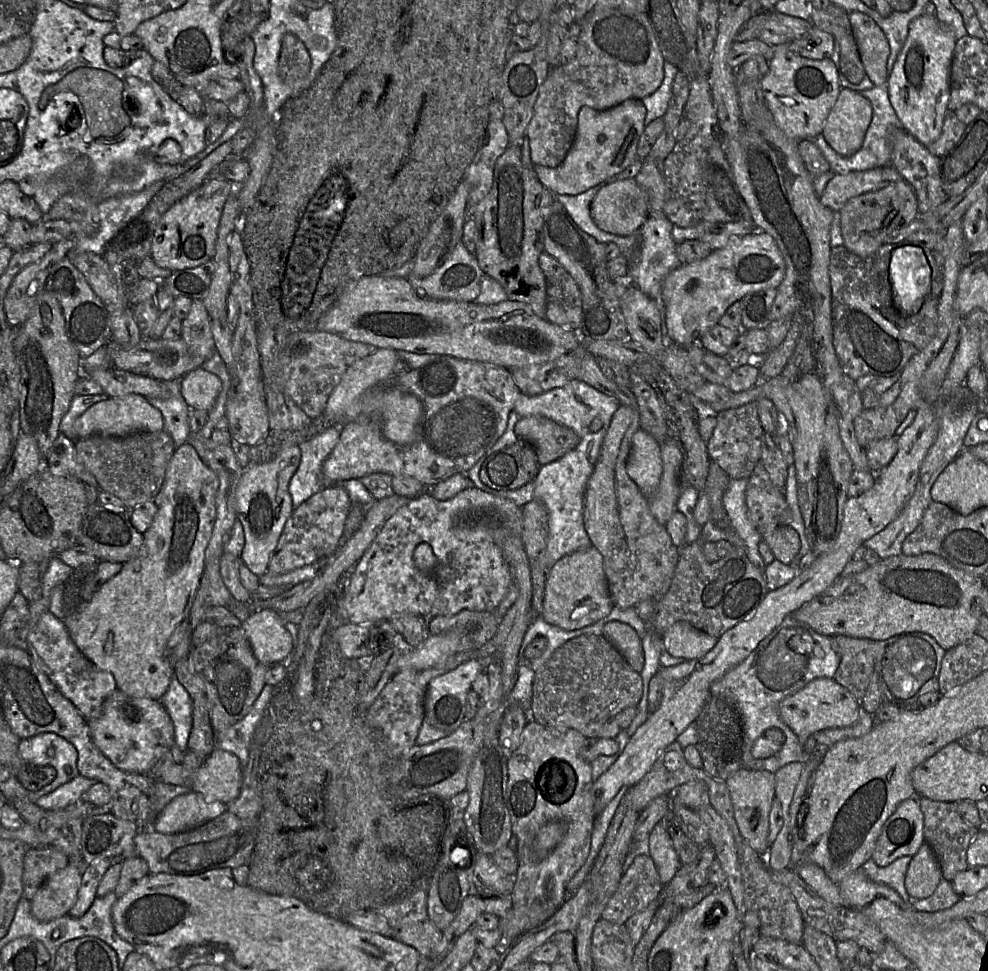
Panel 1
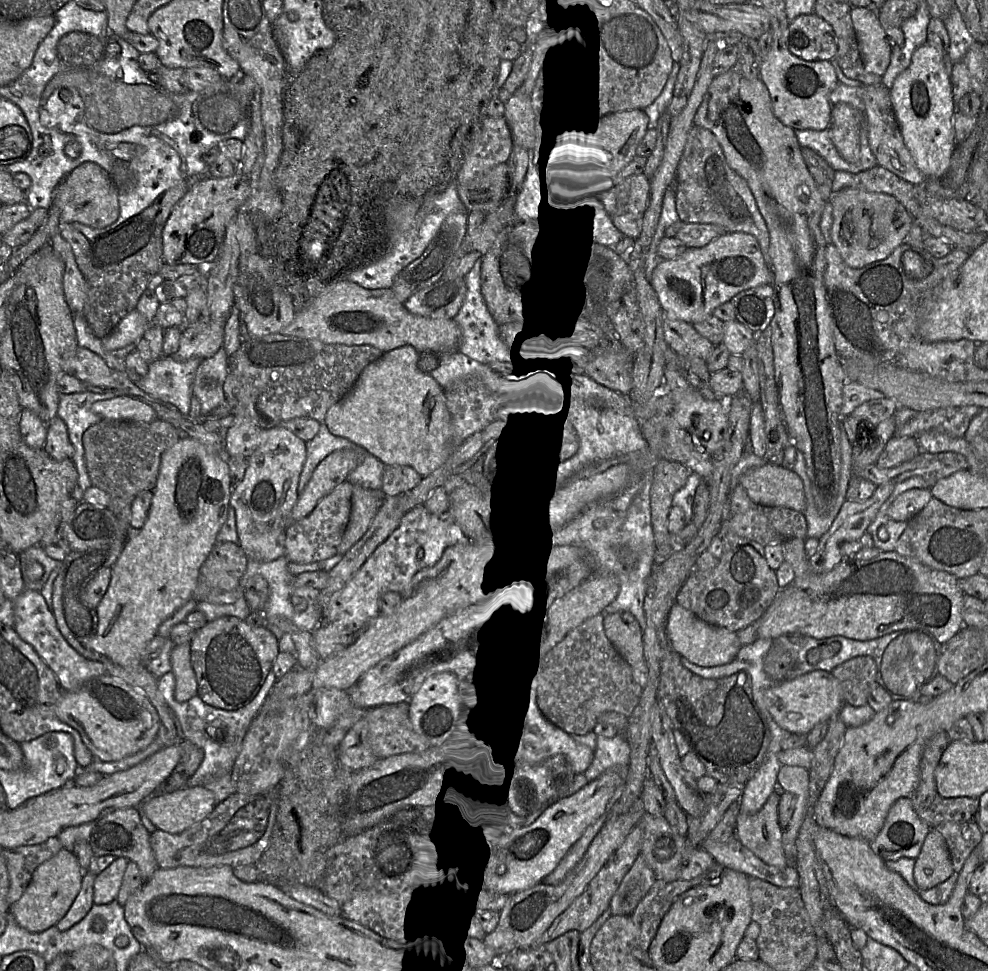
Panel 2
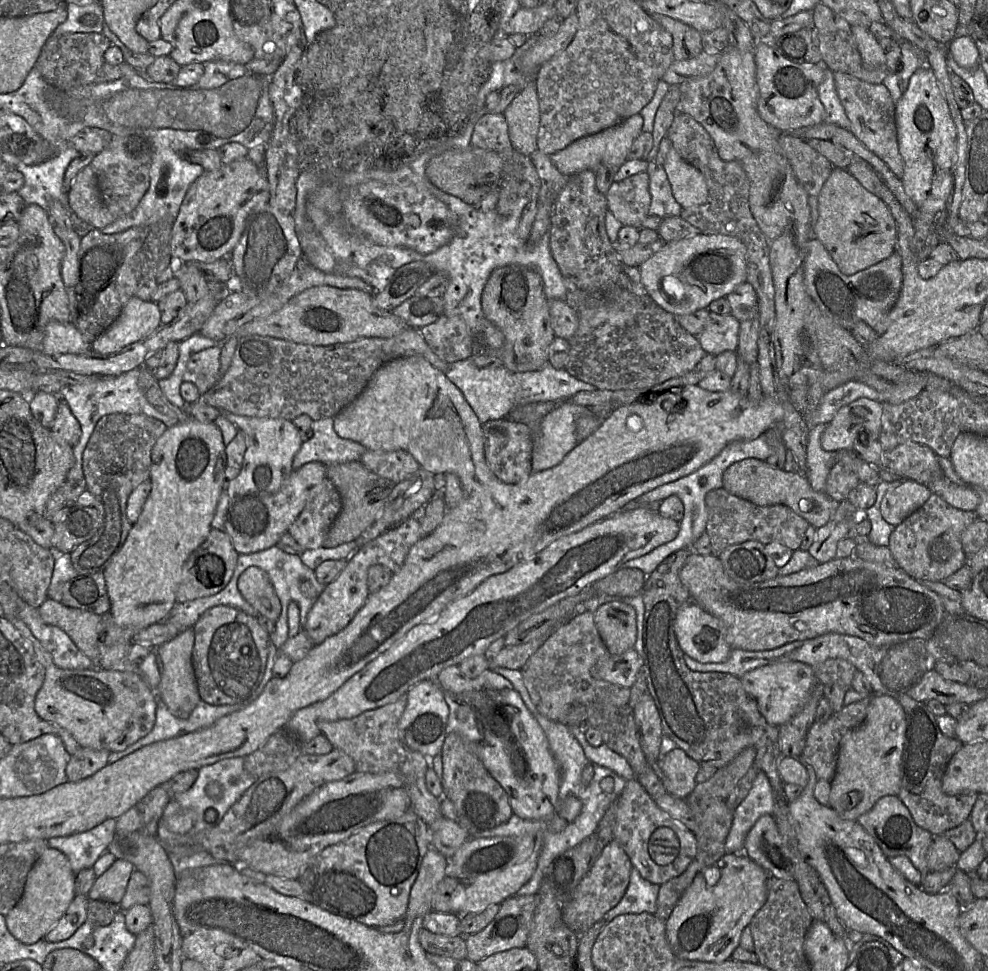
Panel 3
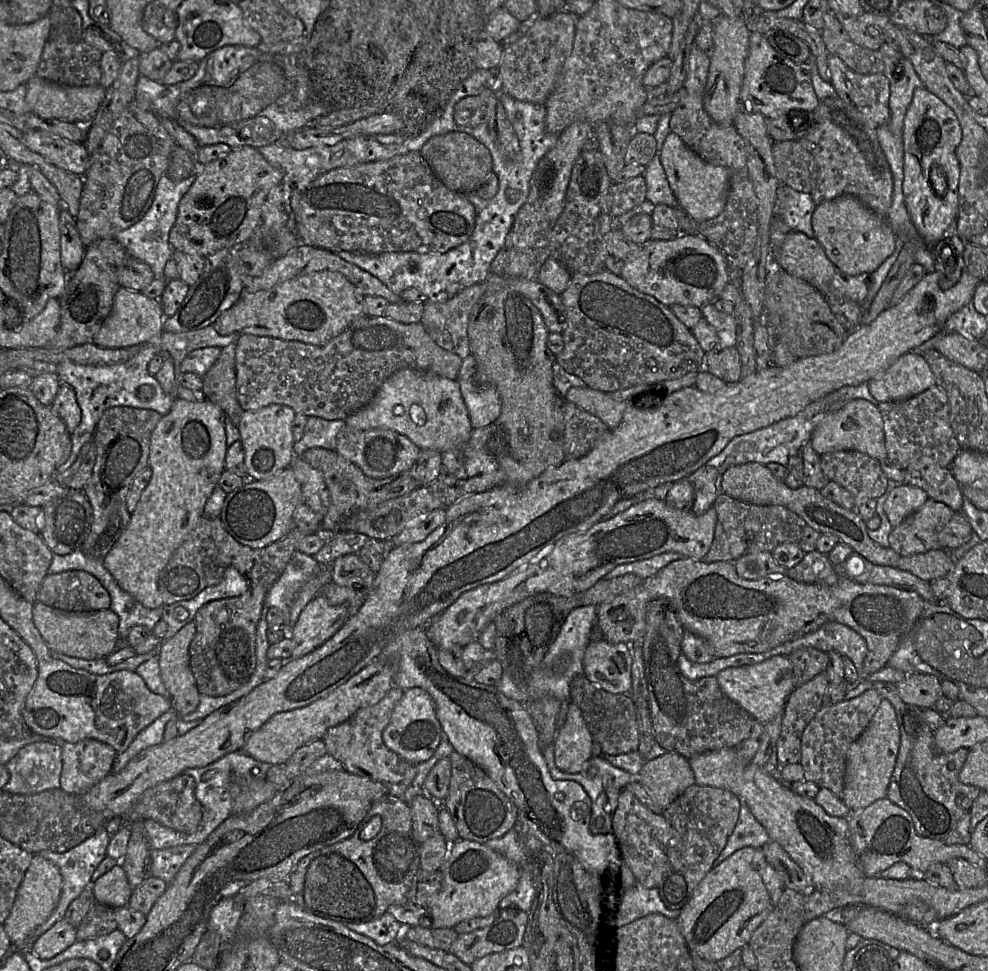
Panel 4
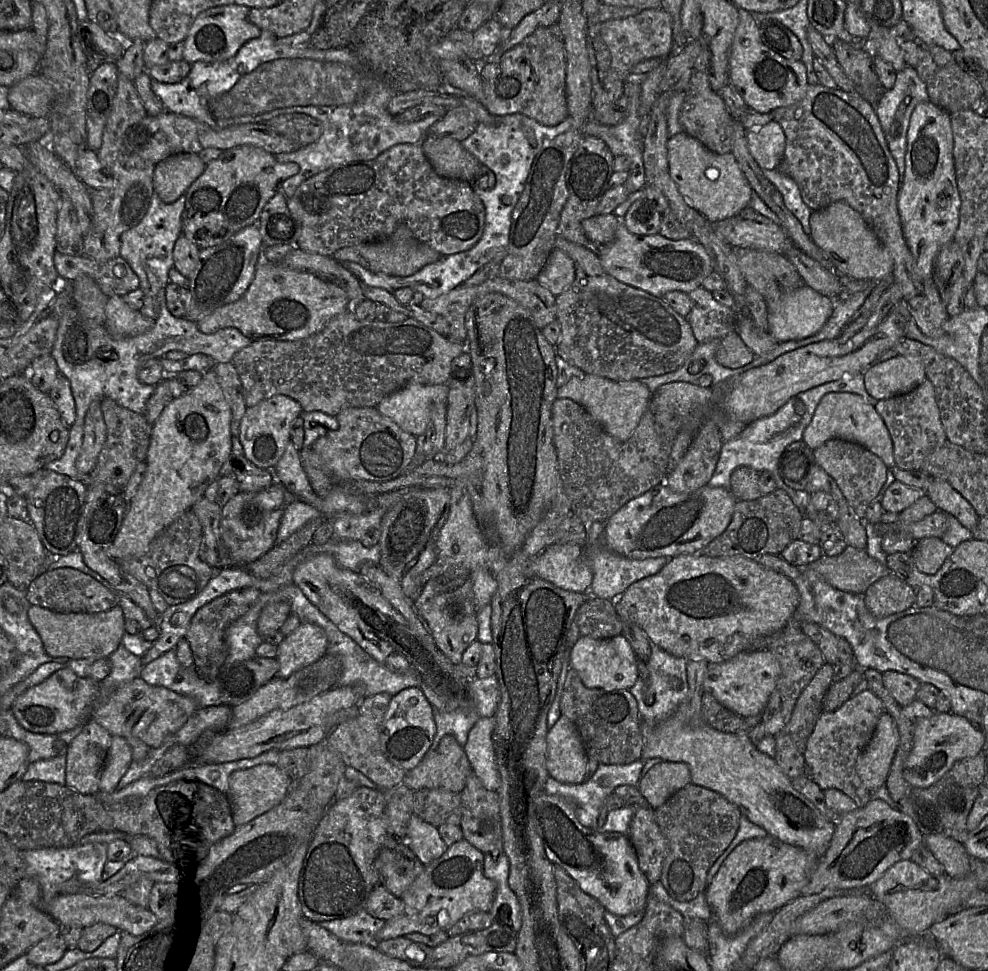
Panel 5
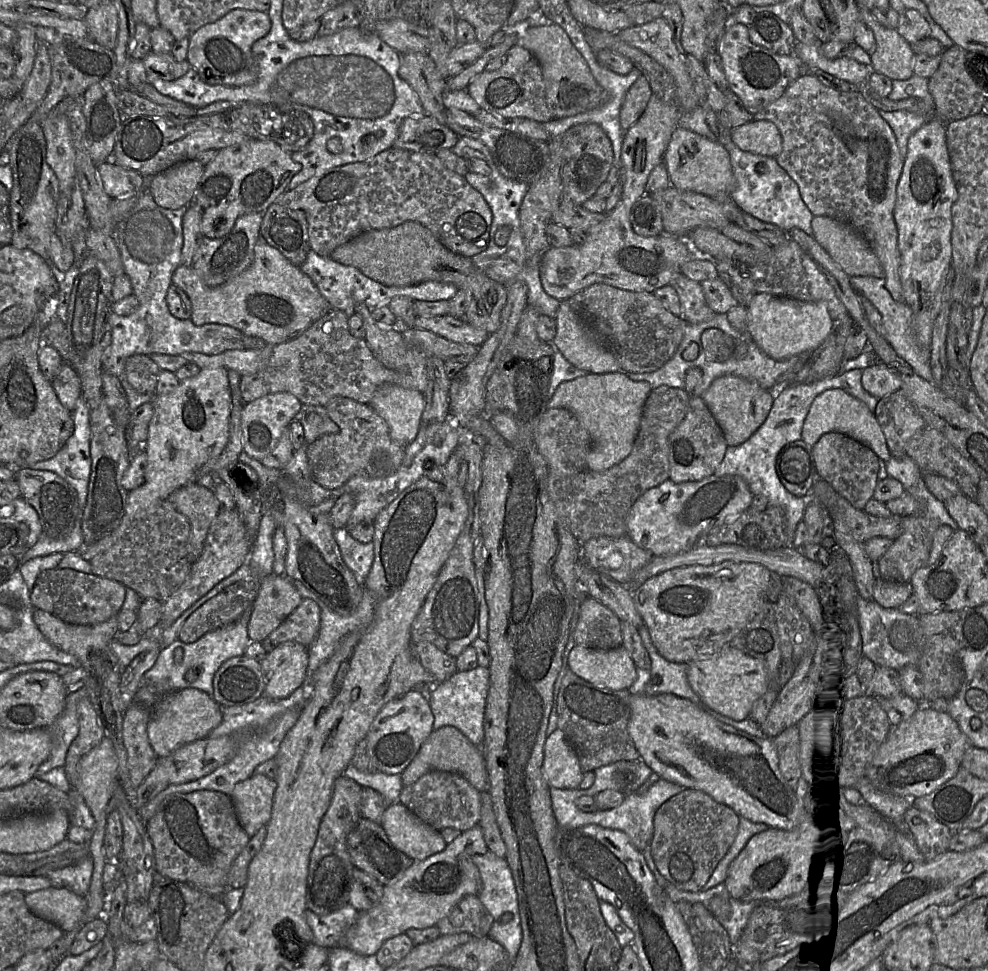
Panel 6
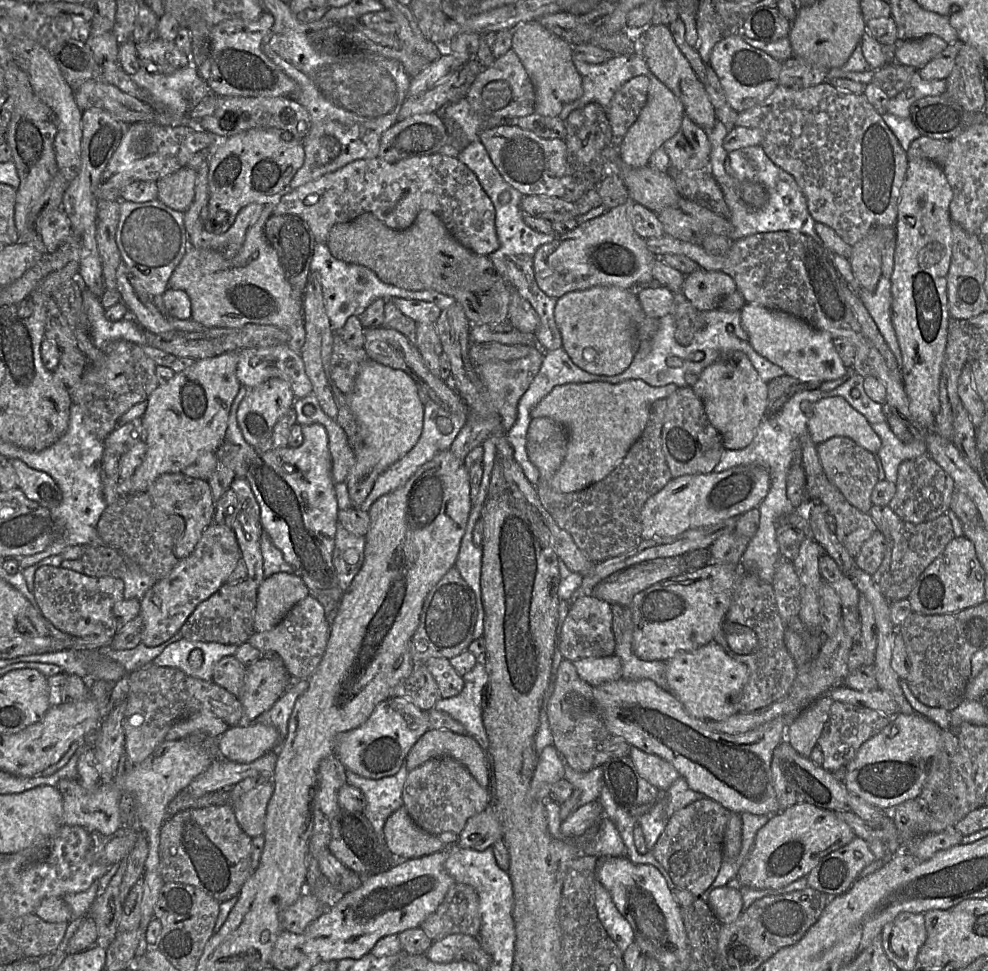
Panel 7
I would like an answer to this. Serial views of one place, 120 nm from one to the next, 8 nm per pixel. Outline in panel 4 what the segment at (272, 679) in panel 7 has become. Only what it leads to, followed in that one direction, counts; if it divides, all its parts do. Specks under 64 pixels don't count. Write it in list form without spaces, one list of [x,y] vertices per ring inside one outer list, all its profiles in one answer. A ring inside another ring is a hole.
[[[317,594],[301,611],[297,622],[289,630],[295,643],[291,659],[300,658],[330,639],[349,617],[342,605],[332,605]]]

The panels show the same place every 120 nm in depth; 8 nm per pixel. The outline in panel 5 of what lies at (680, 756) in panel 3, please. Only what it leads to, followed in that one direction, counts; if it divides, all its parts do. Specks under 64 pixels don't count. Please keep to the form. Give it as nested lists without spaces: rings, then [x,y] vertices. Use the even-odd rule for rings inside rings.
[[[661,761],[641,777],[638,788],[649,807],[657,809],[690,783],[691,773],[686,763]]]

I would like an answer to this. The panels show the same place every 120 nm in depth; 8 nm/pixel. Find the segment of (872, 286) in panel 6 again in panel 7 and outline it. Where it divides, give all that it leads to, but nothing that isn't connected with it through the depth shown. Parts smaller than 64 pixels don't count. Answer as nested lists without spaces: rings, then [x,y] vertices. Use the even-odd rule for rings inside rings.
[[[882,276],[874,291],[860,289],[860,300],[871,315],[901,370],[902,354],[891,318],[891,286],[891,278]]]

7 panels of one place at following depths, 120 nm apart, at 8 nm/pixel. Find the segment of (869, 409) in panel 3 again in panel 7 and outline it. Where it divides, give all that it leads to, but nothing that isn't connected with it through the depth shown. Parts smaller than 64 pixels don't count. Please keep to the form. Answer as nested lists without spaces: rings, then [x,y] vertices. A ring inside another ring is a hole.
[[[826,397],[816,402],[807,422],[807,432],[816,445],[832,437],[842,436],[876,454],[882,444],[865,416],[843,397]]]

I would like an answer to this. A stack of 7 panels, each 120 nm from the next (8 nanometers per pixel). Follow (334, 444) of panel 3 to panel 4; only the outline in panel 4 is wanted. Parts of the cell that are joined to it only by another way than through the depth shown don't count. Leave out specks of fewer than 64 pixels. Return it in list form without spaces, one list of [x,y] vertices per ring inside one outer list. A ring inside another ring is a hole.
[[[307,416],[303,437],[293,444],[294,456],[300,457],[306,450],[314,447],[335,450],[337,436],[344,426],[343,419],[326,420],[317,416]]]

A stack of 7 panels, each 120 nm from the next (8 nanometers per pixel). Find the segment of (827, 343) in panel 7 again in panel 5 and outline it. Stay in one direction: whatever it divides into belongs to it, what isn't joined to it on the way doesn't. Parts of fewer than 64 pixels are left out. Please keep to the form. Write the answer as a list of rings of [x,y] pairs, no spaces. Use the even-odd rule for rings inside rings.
[[[803,285],[791,294],[779,299],[767,299],[769,335],[778,341],[801,340],[817,333],[832,315],[836,300],[833,300]]]

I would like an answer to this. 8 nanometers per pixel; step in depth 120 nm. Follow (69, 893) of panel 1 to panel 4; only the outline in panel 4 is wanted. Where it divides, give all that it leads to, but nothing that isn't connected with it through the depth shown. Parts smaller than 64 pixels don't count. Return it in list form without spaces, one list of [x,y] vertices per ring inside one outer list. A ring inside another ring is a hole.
[[[40,854],[33,856],[31,864],[18,888],[12,909],[3,926],[11,941],[12,949],[30,949],[29,937],[43,924],[58,905],[62,891],[59,868]]]

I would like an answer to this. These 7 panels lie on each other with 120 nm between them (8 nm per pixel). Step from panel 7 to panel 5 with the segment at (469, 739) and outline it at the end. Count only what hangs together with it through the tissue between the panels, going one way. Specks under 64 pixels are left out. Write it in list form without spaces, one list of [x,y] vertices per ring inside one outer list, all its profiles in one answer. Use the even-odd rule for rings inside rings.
[[[445,735],[437,749],[423,758],[413,769],[406,771],[403,783],[414,791],[440,789],[460,793],[472,773],[468,757],[452,735]]]

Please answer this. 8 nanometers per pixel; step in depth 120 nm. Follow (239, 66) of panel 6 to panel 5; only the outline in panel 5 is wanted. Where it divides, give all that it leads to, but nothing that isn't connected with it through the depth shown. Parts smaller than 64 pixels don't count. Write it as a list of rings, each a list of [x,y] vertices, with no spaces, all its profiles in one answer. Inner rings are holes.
[[[223,5],[209,8],[193,21],[184,40],[183,60],[192,64],[201,62],[221,62],[232,58],[243,44],[258,38],[261,30],[249,20],[250,8],[241,5]]]

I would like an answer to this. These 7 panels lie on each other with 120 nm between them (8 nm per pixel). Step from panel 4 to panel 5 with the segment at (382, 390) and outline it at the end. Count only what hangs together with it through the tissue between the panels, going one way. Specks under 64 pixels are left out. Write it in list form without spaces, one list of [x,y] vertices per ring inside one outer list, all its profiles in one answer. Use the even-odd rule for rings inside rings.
[[[408,384],[383,398],[377,410],[415,437],[423,434],[434,419],[437,406],[446,404],[449,386]]]

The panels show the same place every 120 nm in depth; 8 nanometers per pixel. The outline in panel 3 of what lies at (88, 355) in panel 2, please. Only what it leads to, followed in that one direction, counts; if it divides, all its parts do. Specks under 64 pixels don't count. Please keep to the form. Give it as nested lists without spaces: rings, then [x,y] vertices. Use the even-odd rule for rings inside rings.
[[[52,321],[45,328],[40,350],[49,356],[82,354],[91,350],[91,345],[71,322]]]

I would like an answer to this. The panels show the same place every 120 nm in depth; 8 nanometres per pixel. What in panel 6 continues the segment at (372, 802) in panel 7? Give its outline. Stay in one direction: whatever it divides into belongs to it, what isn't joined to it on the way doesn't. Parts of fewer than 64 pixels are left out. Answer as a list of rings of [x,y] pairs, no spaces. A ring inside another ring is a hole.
[[[351,763],[345,767],[343,774],[362,787],[370,787],[379,792],[388,806],[399,802],[400,793],[404,787],[401,774],[363,772]]]

